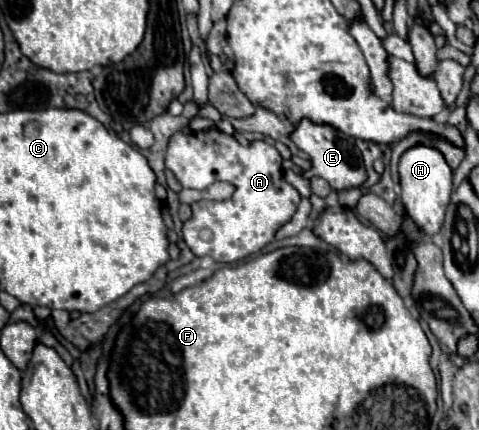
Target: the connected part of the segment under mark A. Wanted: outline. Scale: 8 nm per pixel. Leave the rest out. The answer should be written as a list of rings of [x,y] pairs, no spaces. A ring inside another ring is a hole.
[[[216,129],[188,135],[178,133],[170,139],[166,167],[182,187],[204,191],[216,181],[226,181],[236,187],[234,195],[226,201],[200,201],[192,205],[192,217],[184,223],[182,237],[196,257],[210,255],[216,261],[232,263],[258,253],[274,239],[276,229],[290,221],[300,203],[298,191],[282,179],[280,163],[282,157],[270,143],[254,141],[250,147],[242,147],[234,137]],[[204,229],[212,233],[212,239],[202,239]]]

